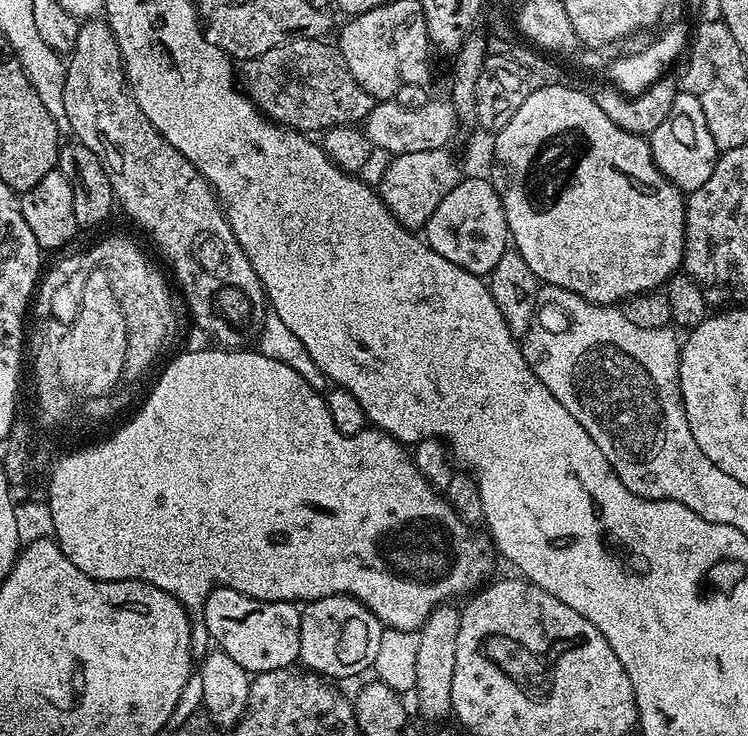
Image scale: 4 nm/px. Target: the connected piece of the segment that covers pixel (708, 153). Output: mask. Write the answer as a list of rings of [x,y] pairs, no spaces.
[[[677,91],[674,106],[670,114],[666,114],[666,122],[651,132],[650,143],[658,170],[685,194],[698,190],[698,186],[702,186],[702,182],[714,174],[718,149],[714,138],[710,138],[710,126],[706,126],[706,114],[702,114],[702,102],[698,102],[694,94]]]

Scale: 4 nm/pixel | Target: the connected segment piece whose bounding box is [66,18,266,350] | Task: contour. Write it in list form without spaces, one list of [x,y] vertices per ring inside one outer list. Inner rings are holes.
[[[93,18],[85,20],[81,23],[78,30],[78,38],[74,42],[70,55],[67,57],[66,63],[66,118],[70,118],[71,135],[76,136],[75,139],[79,143],[89,147],[105,165],[105,172],[109,176],[110,186],[112,187],[115,199],[118,201],[119,207],[124,207],[124,212],[136,224],[141,224],[146,231],[152,235],[152,240],[158,247],[164,251],[166,259],[172,263],[172,272],[176,275],[176,280],[180,283],[180,288],[184,291],[184,300],[188,303],[191,319],[196,319],[196,324],[204,332],[209,332],[213,336],[215,343],[219,347],[229,350],[244,350],[249,347],[248,344],[252,339],[254,341],[261,335],[266,315],[266,297],[264,295],[264,287],[260,284],[258,274],[254,274],[254,266],[250,266],[250,262],[246,258],[246,254],[242,250],[242,246],[238,242],[238,238],[234,238],[234,230],[230,230],[227,215],[218,203],[209,183],[205,180],[204,175],[192,165],[192,163],[184,157],[178,150],[174,150],[174,146],[170,146],[170,142],[166,142],[166,138],[162,138],[162,134],[158,134],[158,130],[154,130],[154,126],[146,118],[146,114],[142,114],[142,110],[137,106],[136,100],[132,97],[132,93],[128,86],[128,81],[124,74],[124,59],[120,57],[118,50],[118,42],[112,36],[112,31],[108,25],[107,19]]]

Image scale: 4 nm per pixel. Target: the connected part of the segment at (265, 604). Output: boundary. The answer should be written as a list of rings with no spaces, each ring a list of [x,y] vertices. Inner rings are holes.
[[[229,588],[212,589],[202,609],[204,628],[220,643],[219,651],[230,654],[249,674],[290,668],[299,661],[300,613],[291,600],[259,600]]]

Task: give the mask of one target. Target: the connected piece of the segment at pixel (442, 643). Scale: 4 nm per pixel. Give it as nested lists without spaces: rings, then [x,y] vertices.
[[[455,603],[441,604],[418,629],[414,654],[414,697],[420,703],[420,712],[428,720],[449,719],[452,710],[450,686],[454,686],[454,657],[458,650],[458,626],[460,608]]]

